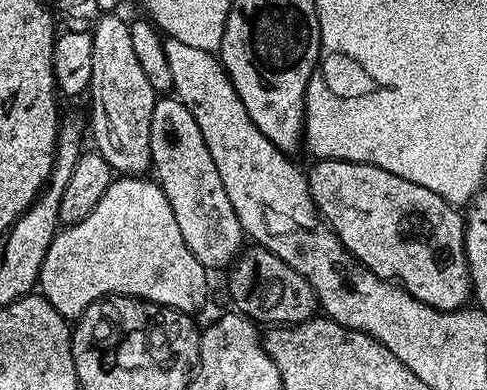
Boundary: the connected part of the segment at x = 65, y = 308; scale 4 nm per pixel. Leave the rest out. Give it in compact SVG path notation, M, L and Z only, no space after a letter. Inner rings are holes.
M120 176L113 179L106 194L102 194L98 206L94 206L94 210L90 210L90 214L86 214L86 218L82 218L76 224L61 227L57 231L56 237L50 242L50 250L46 250L46 258L42 262L38 292L50 302L50 306L54 306L54 310L58 310L58 314L62 314L66 318L78 318L83 314L84 309L89 308L96 300L103 300L106 296L130 296L134 300L146 300L149 304L160 304L163 308L172 308L176 312L196 314L196 311L208 300L207 275L209 276L209 273L204 265L198 262L198 258L194 258L190 246L186 246L186 238L182 238L182 230L178 230L178 221L174 218L174 210L170 210L170 202L166 202L166 194L160 189L155 179L144 176Z

